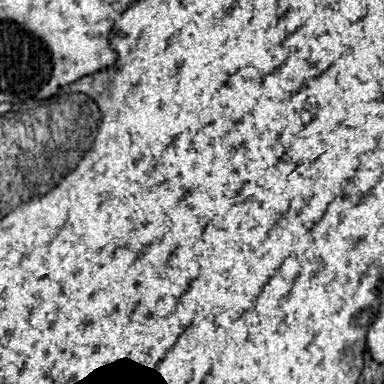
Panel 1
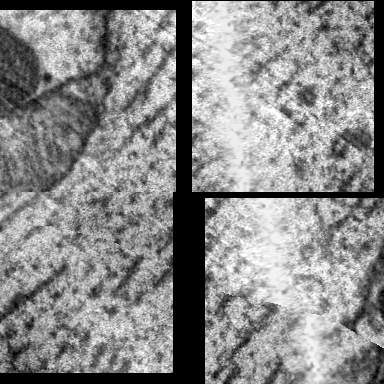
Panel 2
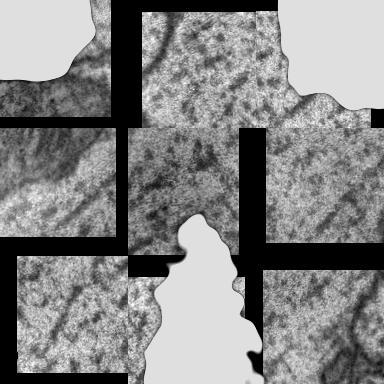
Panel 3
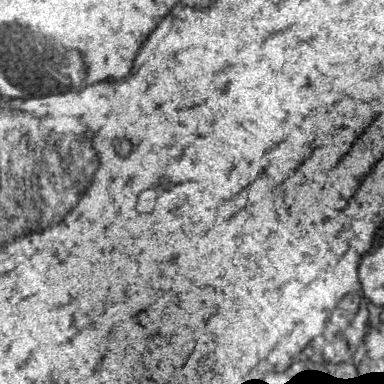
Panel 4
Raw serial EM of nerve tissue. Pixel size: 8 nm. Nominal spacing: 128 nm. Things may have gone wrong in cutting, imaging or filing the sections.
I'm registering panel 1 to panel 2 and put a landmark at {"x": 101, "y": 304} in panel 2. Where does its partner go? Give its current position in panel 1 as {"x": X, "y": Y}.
{"x": 116, "y": 296}

